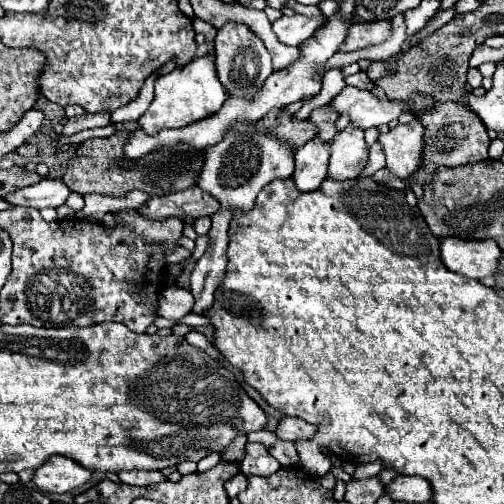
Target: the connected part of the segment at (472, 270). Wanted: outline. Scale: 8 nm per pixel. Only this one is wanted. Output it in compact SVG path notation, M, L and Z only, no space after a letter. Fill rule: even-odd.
M442 237L440 257L450 271L462 273L472 279L480 279L496 273L500 249L494 241L468 241L458 237Z

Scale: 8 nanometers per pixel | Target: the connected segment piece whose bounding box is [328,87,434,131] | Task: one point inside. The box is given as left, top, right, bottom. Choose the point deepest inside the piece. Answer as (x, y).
(365, 110)

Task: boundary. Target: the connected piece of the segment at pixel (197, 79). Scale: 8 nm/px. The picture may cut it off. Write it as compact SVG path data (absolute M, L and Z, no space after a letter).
M204 55L202 59L194 59L184 67L176 67L168 75L160 75L156 79L154 101L150 103L148 111L138 119L138 127L146 131L146 135L156 135L164 127L186 127L194 121L204 119L206 115L216 113L226 99L222 83L218 81L214 55Z

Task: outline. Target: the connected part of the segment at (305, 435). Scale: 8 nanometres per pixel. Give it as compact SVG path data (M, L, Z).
M284 417L278 423L276 437L284 441L298 441L298 439L310 439L316 433L316 427L306 423L304 419L298 417Z

